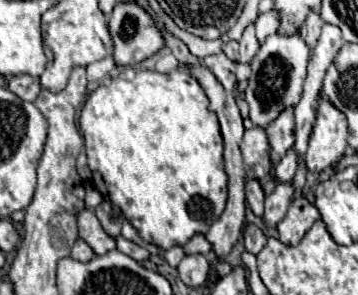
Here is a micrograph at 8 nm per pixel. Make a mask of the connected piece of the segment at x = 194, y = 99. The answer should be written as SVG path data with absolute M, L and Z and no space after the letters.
M141 70L141 72L135 74L135 80L113 78L111 84L97 86L89 94L89 98L87 98L87 102L85 102L83 110L81 110L79 126L81 126L83 138L85 138L87 162L89 162L89 168L93 172L95 188L101 188L103 198L121 208L123 216L131 222L131 226L139 232L139 236L145 242L157 244L163 250L167 250L167 248L171 248L175 244L177 246L185 246L195 234L205 234L209 230L209 226L223 212L223 206L227 202L227 174L225 174L225 166L223 166L223 138L221 138L221 132L219 132L219 122L217 122L217 116L209 110L209 100L205 96L203 88L199 86L199 82L187 70L175 70L171 74L159 74L159 72L151 72L151 70Z

